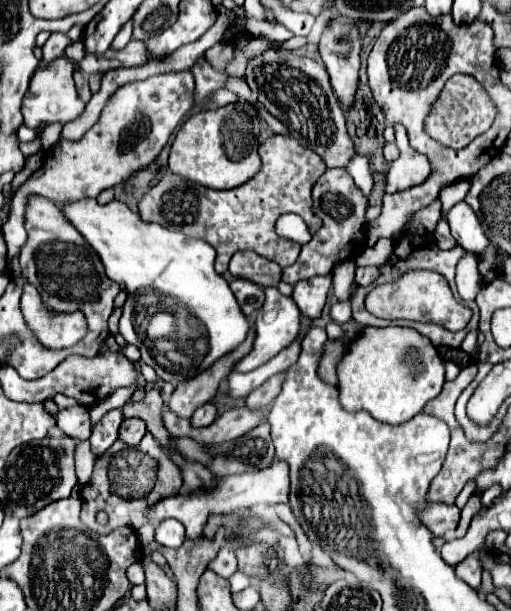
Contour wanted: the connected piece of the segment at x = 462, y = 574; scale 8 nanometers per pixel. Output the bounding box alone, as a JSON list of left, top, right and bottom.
[455,552,481,588]

